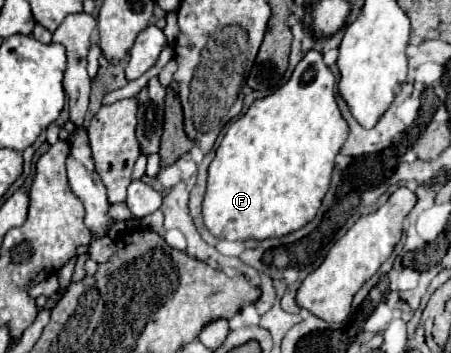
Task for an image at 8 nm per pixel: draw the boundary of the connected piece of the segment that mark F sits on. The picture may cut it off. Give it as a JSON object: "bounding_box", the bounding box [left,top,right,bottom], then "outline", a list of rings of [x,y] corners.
{"bounding_box":[203,49,349,241],"outline":[[[311,49],[297,63],[291,79],[285,85],[275,93],[257,99],[245,115],[237,117],[227,127],[225,137],[215,151],[215,159],[209,165],[207,193],[203,201],[203,219],[207,229],[219,239],[261,241],[269,237],[283,237],[305,227],[315,217],[321,199],[329,189],[335,157],[341,151],[347,135],[349,125],[341,117],[335,101],[335,77],[325,65],[323,55]]]}

